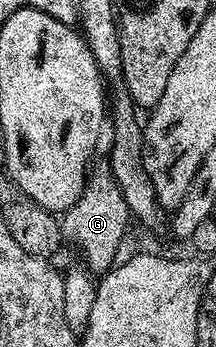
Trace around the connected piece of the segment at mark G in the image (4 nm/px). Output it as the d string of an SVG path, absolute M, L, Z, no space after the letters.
M104 163L95 169L96 166L85 176L82 195L78 195L76 202L62 215L62 237L67 244L69 241L80 248L80 253L84 256L83 264L93 274L103 275L121 256L119 253L120 244L124 241L124 224L129 224L130 214L111 169Z

